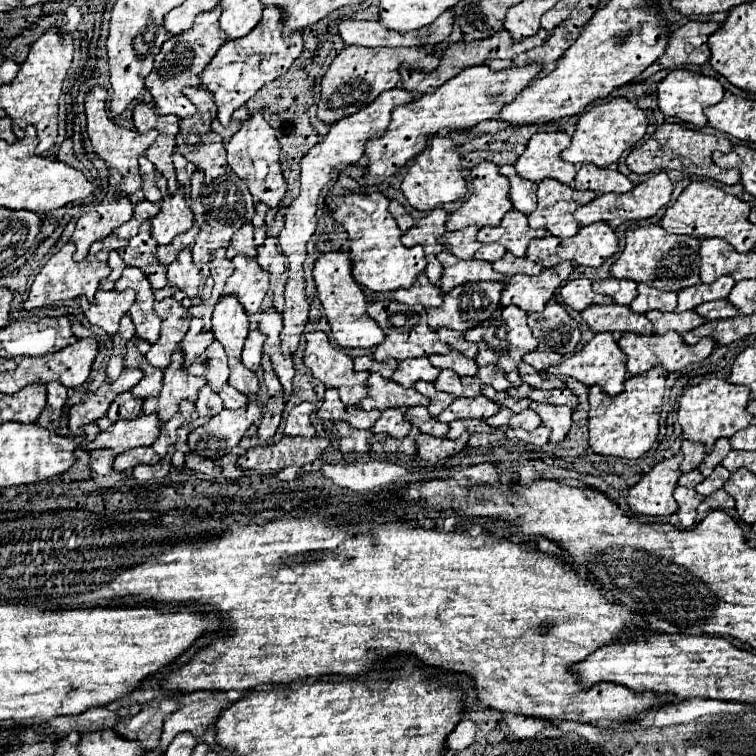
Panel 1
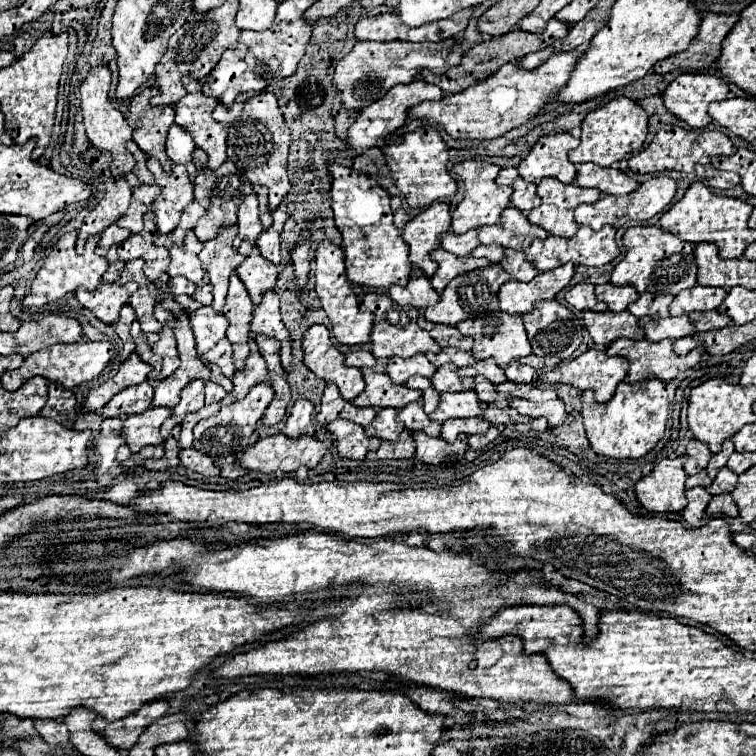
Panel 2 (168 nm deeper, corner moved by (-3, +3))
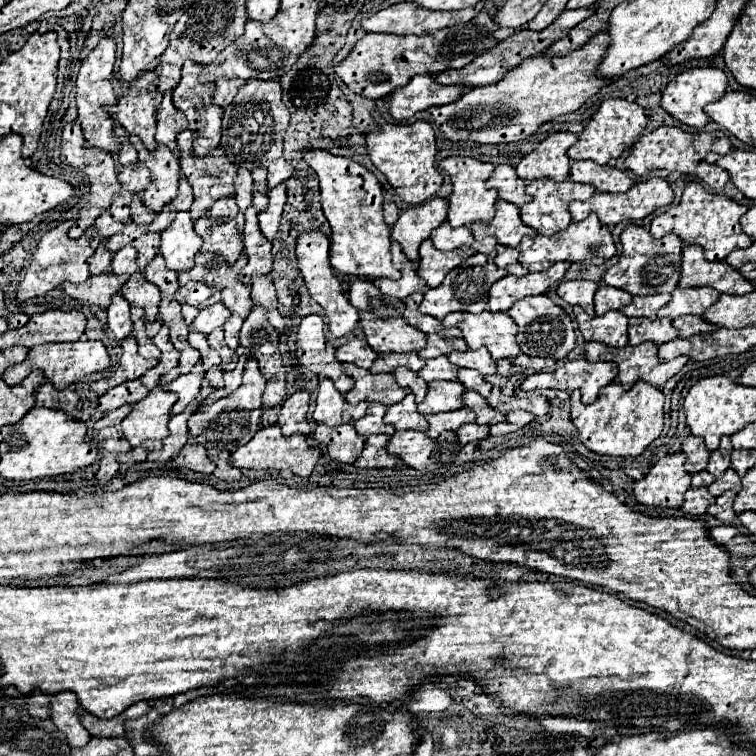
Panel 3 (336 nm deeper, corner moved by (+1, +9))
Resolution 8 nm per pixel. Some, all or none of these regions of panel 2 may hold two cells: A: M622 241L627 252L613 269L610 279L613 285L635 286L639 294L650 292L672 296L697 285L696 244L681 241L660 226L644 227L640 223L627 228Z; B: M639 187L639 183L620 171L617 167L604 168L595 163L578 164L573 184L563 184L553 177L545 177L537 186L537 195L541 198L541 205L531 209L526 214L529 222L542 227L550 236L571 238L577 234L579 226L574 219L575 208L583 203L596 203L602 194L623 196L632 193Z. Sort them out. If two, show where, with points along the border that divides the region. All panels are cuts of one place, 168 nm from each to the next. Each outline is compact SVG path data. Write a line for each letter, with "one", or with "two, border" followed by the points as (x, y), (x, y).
A: one
B: two, border (573, 184), (594, 187), (602, 193)

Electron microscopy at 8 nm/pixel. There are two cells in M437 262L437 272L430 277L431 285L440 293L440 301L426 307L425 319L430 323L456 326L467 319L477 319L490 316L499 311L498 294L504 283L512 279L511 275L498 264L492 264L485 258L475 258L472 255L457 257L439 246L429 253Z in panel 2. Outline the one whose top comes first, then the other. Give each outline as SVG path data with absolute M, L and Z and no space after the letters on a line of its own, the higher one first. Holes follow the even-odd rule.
M441 246L431 251L429 255L438 264L437 272L430 277L431 285L437 293L443 292L445 286L455 277L475 269L484 269L492 264L485 258L475 258L472 255L457 257L457 255L445 251Z
M491 264L484 269L463 273L445 286L443 292L440 293L439 303L426 307L424 310L425 319L430 323L456 326L467 319L496 314L499 311L499 289L509 279L512 279L511 275L498 264Z

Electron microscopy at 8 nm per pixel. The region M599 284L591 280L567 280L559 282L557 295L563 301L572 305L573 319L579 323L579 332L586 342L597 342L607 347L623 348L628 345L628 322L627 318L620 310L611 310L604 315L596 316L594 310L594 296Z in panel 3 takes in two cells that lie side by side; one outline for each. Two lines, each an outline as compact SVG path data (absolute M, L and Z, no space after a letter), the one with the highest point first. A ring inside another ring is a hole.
M567 280L559 282L557 295L572 306L579 306L590 316L596 316L594 296L599 284L591 280Z
M573 306L573 319L579 323L579 332L586 342L597 342L607 347L628 345L628 322L620 310L611 310L601 316L590 316L579 306Z

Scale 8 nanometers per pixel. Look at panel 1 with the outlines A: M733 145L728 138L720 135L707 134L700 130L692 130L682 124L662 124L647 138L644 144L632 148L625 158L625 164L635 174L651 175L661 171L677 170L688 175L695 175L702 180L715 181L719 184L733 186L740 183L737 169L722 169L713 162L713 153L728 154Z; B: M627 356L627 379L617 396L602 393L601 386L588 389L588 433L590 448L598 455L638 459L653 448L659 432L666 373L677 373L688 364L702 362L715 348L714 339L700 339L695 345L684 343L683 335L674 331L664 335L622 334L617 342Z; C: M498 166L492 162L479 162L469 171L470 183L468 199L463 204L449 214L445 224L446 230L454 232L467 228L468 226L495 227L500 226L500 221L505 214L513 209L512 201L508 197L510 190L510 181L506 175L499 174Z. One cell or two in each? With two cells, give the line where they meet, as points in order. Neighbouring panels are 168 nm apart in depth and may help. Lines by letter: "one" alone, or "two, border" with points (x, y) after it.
A: one
B: two, border (666, 372), (656, 364), (643, 373), (628, 376)
C: one

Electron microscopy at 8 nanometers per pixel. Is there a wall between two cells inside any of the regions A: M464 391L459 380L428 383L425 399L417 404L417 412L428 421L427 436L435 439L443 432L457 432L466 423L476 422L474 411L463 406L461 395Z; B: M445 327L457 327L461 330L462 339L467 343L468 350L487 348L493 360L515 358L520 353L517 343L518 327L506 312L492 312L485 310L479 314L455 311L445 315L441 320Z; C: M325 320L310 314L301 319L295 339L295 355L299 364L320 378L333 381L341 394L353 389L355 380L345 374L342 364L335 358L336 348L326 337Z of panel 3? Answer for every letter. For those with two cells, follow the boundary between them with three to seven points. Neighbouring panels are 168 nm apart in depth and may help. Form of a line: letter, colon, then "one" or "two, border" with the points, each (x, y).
A: two, border (462, 406), (454, 410), (434, 412), (426, 416)
B: one
C: one

